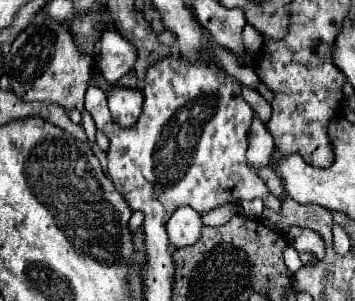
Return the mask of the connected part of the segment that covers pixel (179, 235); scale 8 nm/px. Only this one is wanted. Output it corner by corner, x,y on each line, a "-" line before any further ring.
181,206
175,210
167,224
167,234
171,238
173,248
191,246
201,238
201,216
191,206

